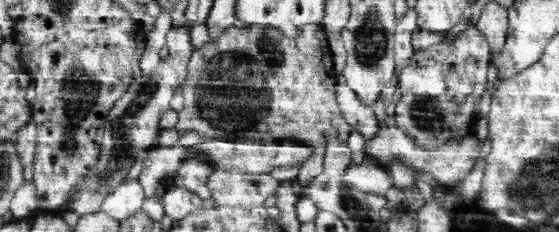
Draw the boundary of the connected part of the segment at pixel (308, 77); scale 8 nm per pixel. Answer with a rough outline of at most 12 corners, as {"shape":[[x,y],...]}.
{"shape":[[245,21],[189,62],[174,126],[325,148],[351,130],[322,23]]}

